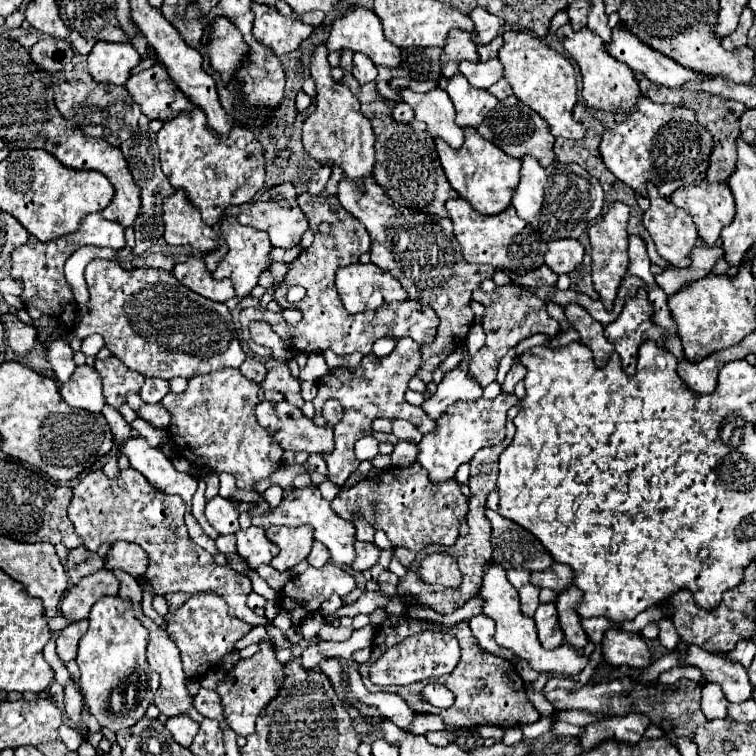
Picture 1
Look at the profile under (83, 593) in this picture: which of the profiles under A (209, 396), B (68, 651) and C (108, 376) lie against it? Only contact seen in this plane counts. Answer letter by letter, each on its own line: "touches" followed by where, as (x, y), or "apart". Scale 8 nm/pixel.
A: apart
B: touches (79, 620)
C: apart

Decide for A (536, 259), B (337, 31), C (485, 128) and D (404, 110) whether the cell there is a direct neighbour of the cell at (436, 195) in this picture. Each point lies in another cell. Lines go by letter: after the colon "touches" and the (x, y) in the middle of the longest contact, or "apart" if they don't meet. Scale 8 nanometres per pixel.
A: touches (445, 204)
B: touches (349, 49)
C: apart
D: touches (396, 119)

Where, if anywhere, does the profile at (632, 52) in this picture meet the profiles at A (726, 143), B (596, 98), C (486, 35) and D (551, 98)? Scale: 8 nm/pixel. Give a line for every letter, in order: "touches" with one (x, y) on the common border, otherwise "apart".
A: touches (656, 81)
B: touches (617, 59)
C: apart
D: apart

